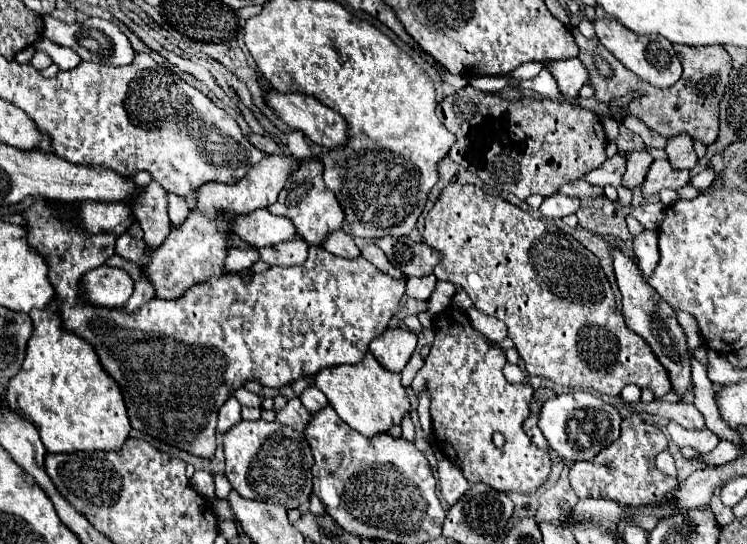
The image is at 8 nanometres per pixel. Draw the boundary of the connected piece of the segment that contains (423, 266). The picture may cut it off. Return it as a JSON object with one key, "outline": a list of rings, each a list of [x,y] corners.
{"outline":[[[381,237],[375,243],[383,249],[391,265],[407,277],[431,275],[441,259],[441,253],[427,247],[425,243],[413,243],[409,237]]]}

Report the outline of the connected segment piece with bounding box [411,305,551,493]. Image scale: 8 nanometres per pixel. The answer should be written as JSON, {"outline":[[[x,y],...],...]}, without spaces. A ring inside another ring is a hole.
{"outline":[[[451,305],[435,317],[435,341],[431,345],[431,353],[425,359],[423,369],[415,375],[411,387],[415,389],[415,393],[421,393],[425,387],[429,387],[431,419],[437,447],[443,451],[445,457],[449,457],[449,461],[459,465],[469,483],[483,481],[497,491],[535,491],[541,483],[545,483],[551,471],[551,459],[547,451],[539,449],[523,431],[523,421],[529,415],[529,401],[533,397],[531,385],[509,383],[503,375],[503,365],[505,351],[501,347],[495,347],[481,333],[477,333],[467,321],[467,315]],[[493,433],[501,433],[505,437],[503,447],[493,445]]]}

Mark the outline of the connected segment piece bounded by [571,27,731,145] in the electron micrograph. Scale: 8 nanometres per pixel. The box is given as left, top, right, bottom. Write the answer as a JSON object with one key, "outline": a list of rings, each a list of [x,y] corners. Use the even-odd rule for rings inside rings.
{"outline":[[[577,27],[571,29],[577,45],[581,47],[579,53],[579,61],[587,67],[589,73],[589,83],[595,89],[595,99],[601,103],[611,103],[613,99],[625,99],[623,105],[629,107],[629,115],[641,119],[651,131],[659,133],[661,137],[669,139],[675,137],[679,133],[689,133],[693,139],[701,141],[705,145],[705,141],[715,141],[717,133],[719,133],[719,101],[723,97],[723,89],[727,85],[729,73],[731,73],[731,57],[729,53],[715,45],[715,47],[687,47],[687,45],[675,45],[677,57],[683,63],[683,75],[681,79],[667,87],[667,89],[657,89],[653,85],[649,85],[647,81],[635,77],[629,69],[623,67],[621,61],[617,61],[597,39],[587,39],[579,33]],[[593,55],[601,55],[603,59],[609,61],[609,65],[613,67],[613,77],[611,79],[603,79],[593,65]]]}

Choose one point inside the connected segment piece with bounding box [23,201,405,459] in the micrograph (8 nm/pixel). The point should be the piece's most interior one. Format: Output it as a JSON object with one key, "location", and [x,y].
{"location":[176,362]}

